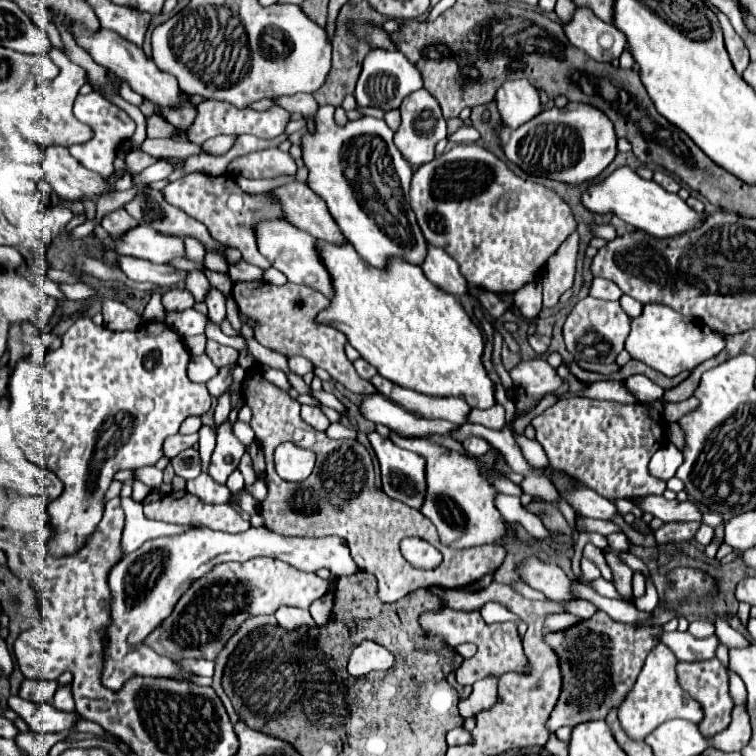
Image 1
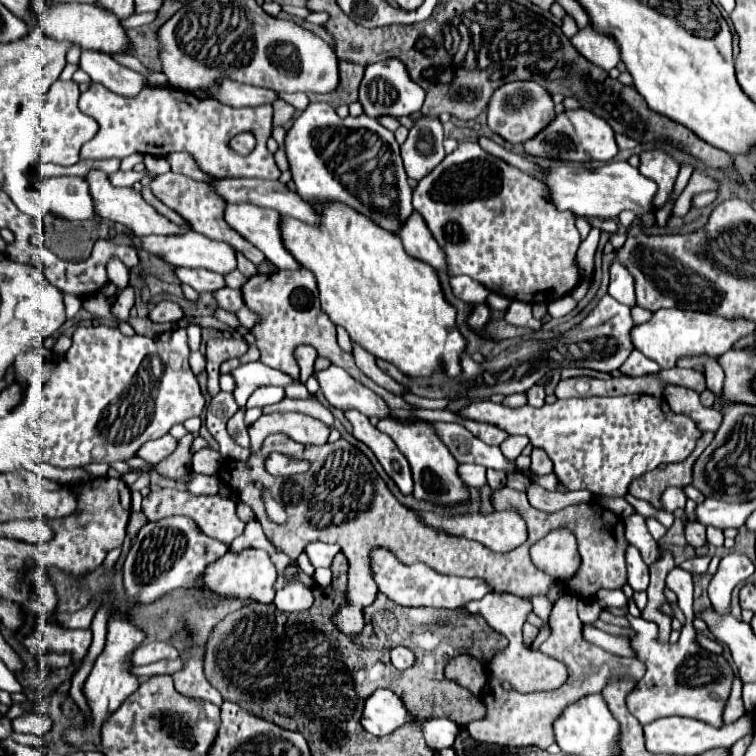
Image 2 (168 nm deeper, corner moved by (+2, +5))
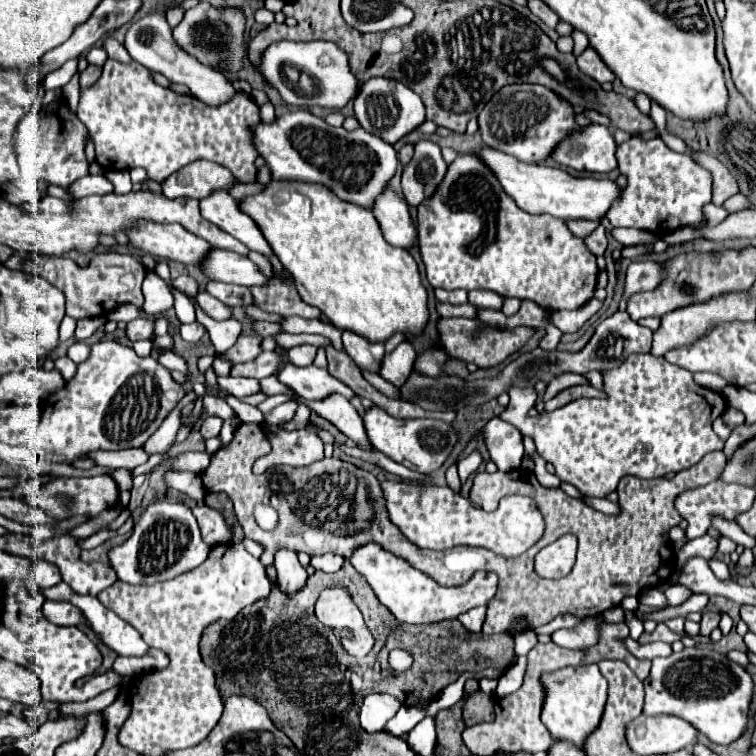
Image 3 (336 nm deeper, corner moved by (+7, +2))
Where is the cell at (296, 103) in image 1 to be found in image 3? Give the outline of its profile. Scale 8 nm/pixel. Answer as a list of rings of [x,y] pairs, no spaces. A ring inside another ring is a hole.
[[[158,12],[158,14],[148,14],[140,20],[136,20],[128,32],[126,32],[126,38],[124,38],[124,46],[130,54],[130,58],[142,66],[146,66],[148,70],[152,72],[158,72],[162,76],[166,76],[170,82],[178,82],[178,84],[186,84],[192,94],[200,100],[204,100],[206,104],[210,106],[218,106],[218,104],[224,104],[232,98],[232,94],[236,92],[230,84],[230,80],[214,70],[214,68],[208,68],[204,64],[200,64],[194,56],[190,56],[188,52],[184,52],[176,40],[172,38],[172,28],[168,26],[166,22],[166,14],[164,12]]]

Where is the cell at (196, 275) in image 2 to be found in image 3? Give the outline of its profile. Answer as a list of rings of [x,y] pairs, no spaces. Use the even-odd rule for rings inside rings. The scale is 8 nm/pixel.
[[[210,280],[206,290],[216,296],[220,302],[228,304],[228,306],[254,306],[254,298],[252,292],[244,286],[238,284],[226,284],[226,282],[216,282]]]

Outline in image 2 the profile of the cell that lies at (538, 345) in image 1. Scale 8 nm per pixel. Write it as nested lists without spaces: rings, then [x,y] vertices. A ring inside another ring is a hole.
[[[513,301],[505,313],[505,321],[509,325],[515,325],[515,327],[529,327],[533,331],[541,331],[541,321],[533,319],[531,315],[531,305],[529,303],[523,303],[523,301]]]

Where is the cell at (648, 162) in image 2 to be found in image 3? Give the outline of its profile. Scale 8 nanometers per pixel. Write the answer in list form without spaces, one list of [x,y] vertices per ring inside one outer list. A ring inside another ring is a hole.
[[[632,136],[630,140],[622,142],[616,150],[618,156],[618,168],[620,174],[626,176],[626,188],[620,192],[620,200],[606,212],[606,218],[610,220],[612,226],[620,228],[638,228],[652,232],[656,236],[666,236],[682,226],[692,226],[692,228],[704,228],[706,218],[702,208],[712,202],[712,174],[702,168],[688,152],[678,154],[670,150],[662,138],[652,138],[652,140],[642,140],[640,136]]]

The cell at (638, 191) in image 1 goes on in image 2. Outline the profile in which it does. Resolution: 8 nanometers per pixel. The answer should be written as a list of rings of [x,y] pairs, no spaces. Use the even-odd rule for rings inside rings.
[[[615,161],[609,165],[603,165],[599,169],[585,169],[585,167],[557,167],[549,169],[549,177],[545,179],[545,185],[549,187],[549,197],[561,211],[571,211],[577,217],[599,217],[599,219],[615,219],[621,211],[633,211],[637,217],[653,213],[653,197],[657,193],[657,185],[643,177],[639,169],[631,167],[627,161]]]

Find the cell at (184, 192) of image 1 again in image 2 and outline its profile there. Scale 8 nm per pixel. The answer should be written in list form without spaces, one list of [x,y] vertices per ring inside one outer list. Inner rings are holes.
[[[165,173],[165,175],[159,175],[153,183],[151,183],[151,191],[153,195],[163,201],[169,209],[177,211],[189,225],[193,231],[197,233],[203,233],[205,237],[209,239],[217,239],[217,241],[225,241],[229,245],[233,245],[237,251],[241,251],[251,263],[259,265],[265,255],[259,253],[257,247],[249,245],[249,241],[245,241],[245,237],[241,237],[235,229],[229,229],[229,225],[225,225],[225,219],[221,217],[221,213],[225,213],[225,205],[227,201],[221,201],[221,197],[217,197],[217,189],[213,189],[213,185],[209,183],[199,183],[199,181],[193,181],[185,175],[177,175],[177,173]]]

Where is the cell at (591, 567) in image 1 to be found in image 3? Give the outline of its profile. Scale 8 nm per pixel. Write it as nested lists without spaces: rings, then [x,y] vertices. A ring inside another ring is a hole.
[[[684,648],[680,654],[654,658],[650,676],[644,680],[644,690],[644,714],[674,714],[684,718],[716,744],[728,746],[748,730],[754,682],[740,664],[712,648]]]

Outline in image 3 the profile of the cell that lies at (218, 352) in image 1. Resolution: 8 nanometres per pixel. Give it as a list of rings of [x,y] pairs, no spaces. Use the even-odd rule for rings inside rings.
[[[240,334],[240,338],[236,340],[236,344],[222,356],[230,362],[250,362],[254,360],[262,348],[260,348],[260,336],[246,336],[246,334]]]

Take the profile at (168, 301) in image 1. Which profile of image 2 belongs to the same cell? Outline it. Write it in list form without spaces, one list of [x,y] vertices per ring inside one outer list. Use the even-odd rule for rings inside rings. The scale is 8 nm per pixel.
[[[159,301],[151,311],[149,311],[149,319],[155,323],[175,323],[183,317],[183,309],[173,303],[173,301]]]

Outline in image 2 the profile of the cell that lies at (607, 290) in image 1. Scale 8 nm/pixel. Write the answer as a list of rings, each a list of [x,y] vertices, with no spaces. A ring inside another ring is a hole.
[[[613,263],[609,269],[609,295],[617,301],[621,301],[623,305],[633,307],[635,305],[635,289],[633,289],[633,277],[629,275],[629,271],[619,265]]]

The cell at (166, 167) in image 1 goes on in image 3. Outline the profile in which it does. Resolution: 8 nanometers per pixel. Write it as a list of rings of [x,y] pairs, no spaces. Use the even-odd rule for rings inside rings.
[[[82,176],[80,180],[76,180],[76,184],[72,184],[68,188],[70,196],[76,198],[84,198],[84,196],[92,196],[92,194],[110,194],[114,190],[114,186],[104,178],[104,176]]]

